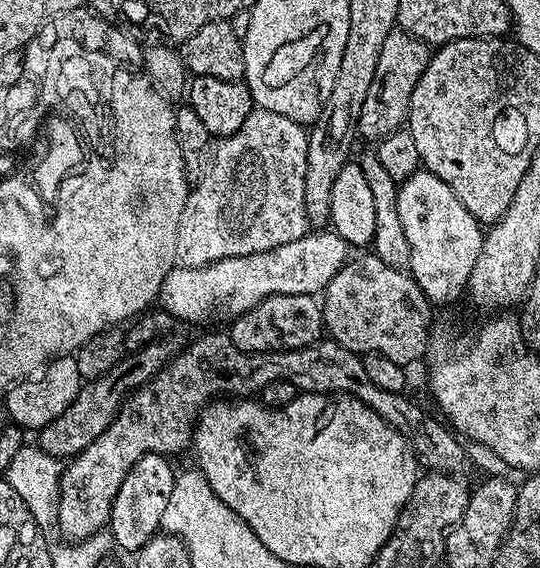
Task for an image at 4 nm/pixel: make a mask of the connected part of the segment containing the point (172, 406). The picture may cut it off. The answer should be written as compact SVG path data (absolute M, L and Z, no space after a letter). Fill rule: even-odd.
M229 335L202 336L199 340L192 341L191 344L189 341L182 351L173 356L143 388L131 392L128 399L122 403L122 408L116 414L112 426L108 426L108 430L104 430L104 434L100 434L100 438L96 438L92 446L85 448L79 456L73 457L63 467L58 487L57 531L62 531L66 535L63 537L70 542L88 540L96 533L103 531L109 525L110 511L116 492L120 490L120 482L128 478L128 470L132 470L132 466L136 466L140 458L144 458L149 452L170 458L173 457L173 452L182 452L185 448L187 451L194 439L195 423L202 409L211 403L212 398L221 396L250 398L255 394L261 394L264 386L268 386L268 382L277 380L290 380L292 386L298 388L299 393L320 392L355 396L376 414L380 414L380 418L384 418L388 426L392 426L406 439L423 469L447 474L462 474L466 468L466 452L462 449L463 441L437 415L429 416L416 401L409 400L402 392L380 390L380 386L376 386L376 382L368 378L363 357L357 352L340 346L335 340L323 338L307 348L289 348L286 352L245 352L230 341Z

